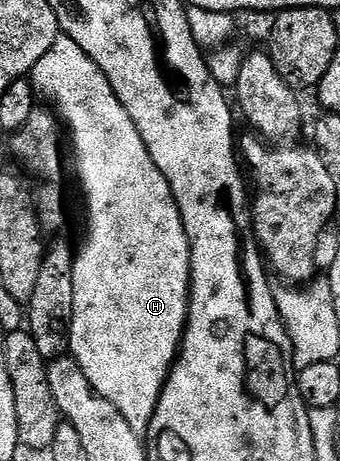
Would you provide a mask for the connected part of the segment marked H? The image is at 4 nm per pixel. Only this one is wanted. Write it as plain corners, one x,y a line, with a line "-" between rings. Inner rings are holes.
60,36
58,40
53,44
53,48
49,48
49,52
45,52
45,56
41,56
41,60
35,66
33,71
34,83
38,86
43,94
52,102
50,105
57,111
58,117
61,119
62,125
69,131
69,146
75,149
75,170
79,173
79,182
83,185
83,194
87,197
87,243
83,246
83,251
80,252
79,258
77,254
77,261
73,266
73,281
75,284
75,316
73,319
73,325
75,325
75,335
70,335
69,338
69,350
75,353
74,359
77,361
78,369
82,370
87,377
87,381
90,382
91,386
98,391
102,398
107,398
118,410
123,413
125,420
132,424
140,424
139,422
147,422
156,417
159,400
163,396
164,387
167,385
168,379
171,377
173,367
176,365
177,359
181,354
181,347
185,341
185,331
189,321
189,303
193,298
193,243
191,236
187,228
187,223
183,220
183,211
179,209
179,204
175,196
174,190
171,189
171,183
167,181
167,177
164,176
162,170
159,169
159,165
155,163
154,158
151,157
151,151
147,149
147,142
143,138
143,134
139,131
139,128
135,121
131,118
131,114
125,107
123,107
123,101
120,100
118,95
115,94
115,87
112,86
110,78
100,70
99,66
92,58
83,51
83,45
79,43
74,37
67,38
67,36

